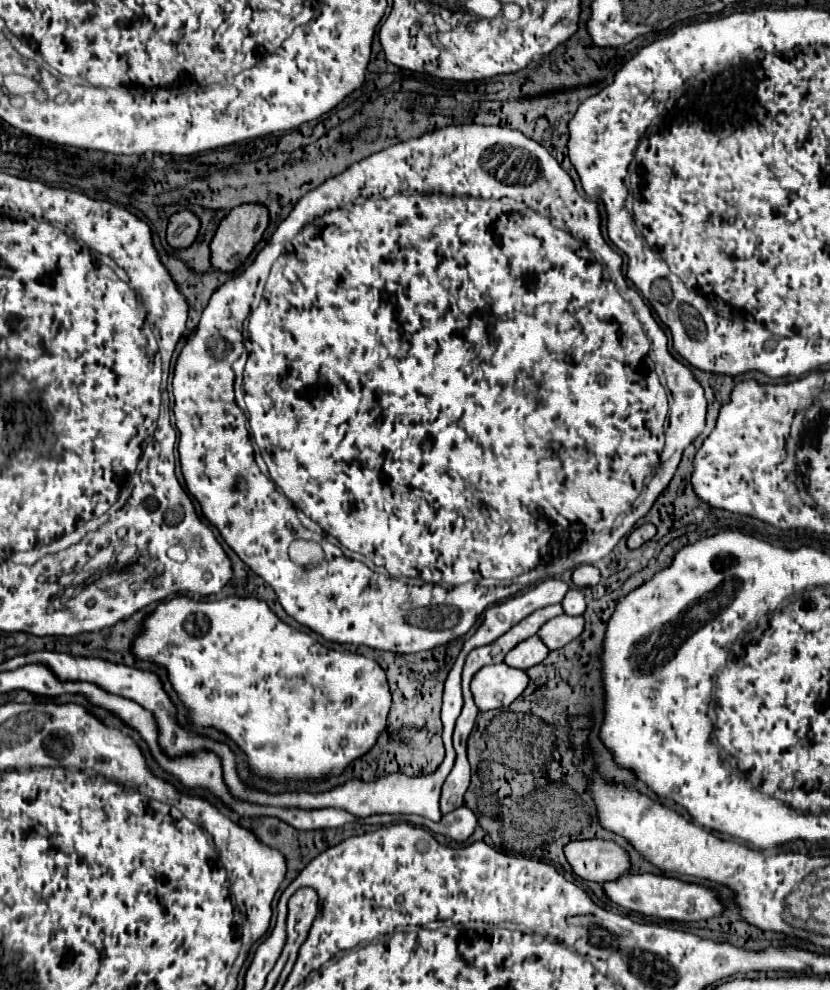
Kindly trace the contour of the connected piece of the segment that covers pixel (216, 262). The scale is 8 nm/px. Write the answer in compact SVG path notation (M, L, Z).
M244 203L236 209L232 209L220 223L214 239L212 239L212 265L220 271L234 271L238 265L246 261L250 251L256 247L256 243L262 239L262 233L266 231L270 223L270 213L262 203Z

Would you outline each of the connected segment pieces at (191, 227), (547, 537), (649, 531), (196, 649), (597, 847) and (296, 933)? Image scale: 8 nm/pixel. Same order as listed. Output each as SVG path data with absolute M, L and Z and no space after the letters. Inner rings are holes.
M184 209L184 211L178 211L178 213L174 213L170 217L166 239L168 239L168 243L174 249L180 249L180 247L192 245L192 241L198 235L198 231L200 231L200 219L198 219L198 215L194 215L192 211Z
M448 125L448 127L442 127L442 129L438 129L438 131L432 131L432 133L424 133L424 135L422 135L422 137L416 137L416 139L408 139L408 141L402 141L402 143L398 143L398 145L392 145L392 147L388 147L388 149L384 149L384 151L378 151L378 153L374 153L374 155L370 155L370 157L366 157L366 159L362 159L362 161L358 161L358 163L356 163L356 165L352 165L352 167L350 167L350 169L346 169L346 171L342 171L342 173L338 173L338 175L334 175L334 177L330 177L330 179L328 179L328 181L324 181L324 183L322 183L322 185L320 185L320 187L316 187L316 189L312 189L312 191L308 191L308 193L306 193L306 195L304 195L304 197L302 197L302 199L300 199L300 201L298 201L298 203L296 203L296 207L294 207L294 209L292 209L292 211L291 211L291 213L290 213L290 215L289 215L289 216L288 216L288 217L287 217L287 218L286 218L286 219L284 219L284 221L282 221L282 223L281 223L281 224L280 224L280 225L279 225L279 226L278 226L278 228L277 228L277 229L276 229L276 231L275 231L275 232L274 232L274 233L273 233L273 235L272 235L272 236L271 236L271 238L270 238L270 240L269 240L269 241L268 241L268 245L266 245L266 247L264 247L264 249L262 249L262 251L260 251L260 253L258 253L258 257L256 257L256 259L254 259L254 263L252 263L252 265L250 265L250 267L248 267L248 269L246 269L246 271L244 271L244 273L240 273L240 275L238 275L238 277L232 277L232 279L228 279L228 281L226 281L226 283L224 283L224 285L220 285L220 287L218 287L218 289L216 289L216 291L214 291L214 293L212 293L212 297L210 297L210 303L208 303L208 307L206 307L206 309L204 309L204 313L202 313L202 319L200 319L200 323L198 323L198 327L196 327L196 331L194 331L194 333L192 333L192 335L190 335L190 337L188 337L188 341L186 341L186 345L184 345L184 349L182 349L182 353L180 353L180 357L178 357L178 361L176 361L176 367L174 367L174 381L172 381L172 389L174 389L174 399L176 399L176 403L174 403L174 417L176 417L176 429L178 429L178 433L180 433L180 443L178 443L178 453L180 453L180 465L182 465L182 475L184 475L184 479L186 479L186 487L188 487L188 491L190 491L190 493L192 493L192 495L194 495L194 497L196 497L196 499L198 499L198 503L200 503L200 505L202 505L202 513L204 513L204 517L206 517L206 519L208 519L208 521L210 521L210 523L212 523L212 525L214 525L214 527L218 527L218 531L220 531L220 535L222 535L222 537L224 537L224 541L226 541L226 543L228 543L228 545L230 545L230 547L232 547L232 549L234 549L234 551L236 551L236 555L238 555L238 557L240 557L240 559L242 559L242 561L244 561L244 563L246 563L246 565L248 565L248 567L250 567L250 569L252 569L252 571L254 571L254 573L256 573L256 575L260 575L260 577L262 577L262 575L264 575L264 577L262 577L262 579L264 579L264 581L266 581L266 583L268 583L268 585L270 585L270 587L272 587L272 589L274 589L274 593L276 593L276 595L278 595L278 601L280 601L280 605L282 605L282 607L284 607L284 611L286 611L286 613L288 613L288 615L290 615L290 617L294 617L294 619L296 619L296 621L298 621L298 623L300 623L300 625L306 625L306 627L310 627L310 629L312 629L312 631L314 631L314 633L318 633L318 635L322 635L322 637L324 637L324 639L328 639L328 641L334 641L334 643L354 643L354 645L366 645L366 647L372 647L372 649L382 649L382 651L392 651L392 653L418 653L418 651L428 651L428 649L434 649L434 647L440 647L440 645L446 645L446 643L450 643L450 641L452 641L452 639L456 639L456 637L462 637L462 635L466 635L466 633L468 633L468 631L470 631L470 629L472 629L472 627L474 627L474 623L476 623L476 621L478 621L478 617L480 617L480 615L482 615L482 613L484 613L484 611L486 611L486 609L488 609L488 607L490 607L490 605L496 605L496 603L500 603L500 601L504 601L504 599L508 599L508 597L512 597L512 595L516 595L516 593L518 593L518 591L522 591L522 589L524 589L524 587L530 587L530 585L534 585L534 583L536 583L536 582L538 582L538 581L539 581L539 580L542 580L542 579L545 579L545 578L549 578L549 577L555 577L555 576L557 576L557 575L559 575L559 574L560 574L560 573L564 573L564 571L568 571L568 569L576 569L576 567L578 567L578 565L584 565L584 564L594 564L594 563L596 563L596 562L597 562L597 561L598 561L598 559L602 559L602 558L604 558L604 557L606 557L606 555L608 555L608 553L610 553L610 551L612 551L612 549L614 549L614 547L616 547L616 543L618 543L618 541L620 541L620 539L622 539L622 538L623 538L623 537L626 537L626 536L627 536L627 535L628 535L628 534L629 534L629 533L630 533L630 532L631 532L631 531L632 531L632 530L633 530L633 529L634 529L634 528L635 528L635 525L636 525L636 523L638 523L638 520L640 520L640 519L641 519L641 518L642 518L642 517L644 517L644 516L645 516L645 515L646 515L646 514L647 514L647 513L648 513L648 511L650 511L650 507L652 507L652 505L654 505L654 501L656 501L656 499L658 499L658 495L660 495L660 493L662 493L662 491L664 491L664 489L666 489L666 487L668 487L668 481L670 481L670 479L672 479L672 477L674 477L674 471L676 471L676 467L678 467L678 463L680 463L680 461L681 461L681 458L682 458L682 455L683 455L683 452L684 452L684 449L686 449L686 447L688 447L688 445L690 445L690 443L692 443L692 441L694 441L694 439L696 439L696 437L698 437L698 435L700 435L700 433L702 433L702 429L704 429L704 417L706 417L706 399L704 399L704 389L702 389L702 387L700 387L700 383L698 383L698 381L696 381L696 379L694 379L694 375L692 375L692 371L690 371L690 369L688 369L688 367L686 367L686 365L682 365L682 363L680 363L680 361L676 361L676 359L674 359L674 357L672 357L672 355L670 355L670 351L668 351L668 337L666 337L666 335L664 335L664 331L662 331L662 329L660 329L660 325L658 325L658 323L656 323L656 321L654 321L654 317L652 317L652 311L650 311L650 307L648 307L648 304L646 304L646 303L645 303L645 302L646 302L646 301L645 301L645 300L644 300L644 298L643 298L643 297L642 297L642 296L641 296L641 295L640 295L640 293L639 293L639 292L638 292L638 291L637 291L637 290L636 290L636 289L633 289L633 288L631 288L631 287L630 287L630 286L629 286L629 285L628 285L628 283L627 283L627 281L626 281L626 279L625 279L625 277L624 277L624 276L623 276L623 274L622 274L622 273L620 273L620 267L622 267L622 257L620 257L620 255L618 255L618 253L616 253L616 251L614 251L614 249L612 249L612 247L610 247L610 245L608 245L608 243L606 243L606 241L604 241L604 237L602 237L602 233L600 233L600 213L598 213L598 205L596 205L596 201L590 201L590 199L586 199L586 197L582 197L582 195L580 195L580 193L578 193L578 191L576 191L576 187L574 187L574 181L572 181L572 177L570 177L570 175L568 175L568 173L566 173L566 171L564 171L564 169L562 169L562 167L560 167L560 165L558 165L558 161L556 161L556 159L554 159L554 157L552 157L552 155L550 155L550 153L548 153L548 151L546 151L546 149L544 149L544 147L542 147L542 145L538 145L538 143L536 143L536 141L532 141L532 139L528 139L528 137L526 137L526 135L524 135L524 133L520 133L520 131L516 131L516 129L510 129L510 127L492 127L492 125ZM552 223L560 223L560 227L564 227L564 229L568 229L568 231L570 231L570 233L572 233L572 235L574 235L574 237L576 237L576 239L572 239L572 235L568 235L568 231L564 231L564 229L558 229L558 227L556 227L556 225L552 225ZM249 315L250 315L250 321L248 321L248 341L250 341L250 345L252 345L252 351L250 351L250 355L248 355L248 361L246 361L246 365L245 365L245 368L244 368L244 374L243 374L243 384L242 384L242 385L243 385L243 387L242 387L242 388L243 388L243 392L244 392L244 401L246 401L246 411L247 411L247 413L248 413L248 424L249 424L249 428L250 428L250 432L251 432L251 433L252 433L252 435L254 435L254 441L256 441L256 445L258 445L258 449L260 449L260 453L262 453L262 457L264 457L264 463L266 463L266 465L267 465L267 466L268 466L268 471L269 471L269 477L270 477L270 478L269 478L269 477L267 477L267 476L265 476L265 475L262 475L262 473L260 473L260 469L258 469L258 465L256 465L256 461L254 461L254 447L253 447L253 443L252 443L252 439L250 439L250 433L248 433L248 427L246 427L246 422L247 422L247 418L246 418L246 416L244 416L244 413L243 413L243 411L242 411L242 409L240 409L240 407L238 407L238 405L236 405L236 399L234 399L234 369L232 369L232 365L234 365L234 361L236 361L236 359L238 359L238 357L240 357L240 353L242 353L242 352L243 352L243 351L244 351L244 344L243 344L243 341L244 341L244 340L243 340L243 339L244 339L244 328L243 328L243 327L244 327L244 323L245 323L245 321L246 321L246 319L247 319L247 318L248 318L248 317L249 317ZM648 349L650 349L650 355L652 355L652 361L654 361L654 363L656 363L656 365L658 365L658 367L662 367L662 371L666 371L666 381L668 381L668 385L666 385L666 389L664 389L664 387L662 387L662 385L660 385L660 381L658 381L658 375L656 375L656 371L654 371L654 367L652 367L652 365L650 365L650 361L648 361ZM240 475L242 475L242 477L244 477L244 479L246 479L246 483L248 483L248 489L246 489L246 491L236 491L236 477L240 477ZM274 483L276 483L276 485L278 485L278 487L280 487L280 489L282 489L282 493L284 493L284 495L286 495L286 497L288 497L288 499L290 499L290 501L292 501L292 503L294 503L294 505L293 505L293 504L292 504L292 503L291 503L291 502L290 502L290 501L289 501L289 500L288 500L288 499L280 499L280 491L279 491L279 490L278 490L278 489L277 489L277 488L276 488L276 485L275 485L275 484L274 484ZM306 528L308 528L308 529L311 529L311 530L313 530L313 531L316 531L316 532L318 532L318 533L323 533L323 531L324 531L324 533L326 533L326 535L328 535L328 537L334 537L334 539L336 539L336 545L330 545L330 543L328 543L328 539L326 539L326 541L322 541L322 539L320 539L320 537L318 537L318 535L314 535L314 533L312 533L312 531L308 531L308 529L306 529ZM296 539L316 539L316 541L320 541L320 543L322 543L322 549L324 549L324 553L326 553L326 557L324 557L324 561L322 561L322 563L320 563L320 565L316 565L316 567L302 567L302 565L296 565L296 563L294 563L294 561L292 561L292 559L290 559L290 555L289 555L289 554L288 554L288 548L289 548L289 545L290 545L290 544L291 544L291 543L292 543L292 542L293 542L293 541L296 541ZM330 559L340 559L340 563L338 563L338 565L330 565L330 567L328 567L328 565L326 565L326 561L330 561Z
M650 523L640 525L638 529L634 529L634 531L630 533L630 537L628 537L628 547L630 547L630 549L638 549L638 547L644 545L646 541L650 541L654 535L656 535L656 527L654 527L654 525L650 525Z
M190 597L164 601L144 621L144 629L134 641L134 655L166 667L176 693L192 711L190 721L216 727L232 737L248 755L254 773L262 777L282 781L338 775L350 761L364 755L386 727L390 689L386 673L376 661L350 651L326 649L310 635L282 623L264 601L254 597L206 603Z
M572 841L564 847L564 853L574 867L574 873L588 881L614 881L616 877L624 877L624 873L628 875L632 869L628 853L614 841Z
M310 887L298 889L288 903L288 939L286 949L288 953L298 949L304 943L304 937L308 937L308 931L318 915L318 895Z

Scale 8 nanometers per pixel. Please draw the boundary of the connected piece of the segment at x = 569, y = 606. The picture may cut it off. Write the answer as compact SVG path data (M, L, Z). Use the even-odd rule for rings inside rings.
M570 589L562 601L562 607L568 615L582 615L586 611L586 599L578 589Z

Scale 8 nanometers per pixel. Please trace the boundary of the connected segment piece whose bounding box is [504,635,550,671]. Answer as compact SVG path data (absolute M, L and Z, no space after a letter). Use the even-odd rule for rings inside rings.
M534 635L534 637L530 637L530 639L518 643L518 647L514 647L514 649L506 655L504 663L506 663L506 665L512 665L512 667L516 667L516 669L524 669L524 671L526 671L526 669L542 663L542 661L548 657L548 653L550 653L550 649L542 643L542 639L540 639L538 635Z

